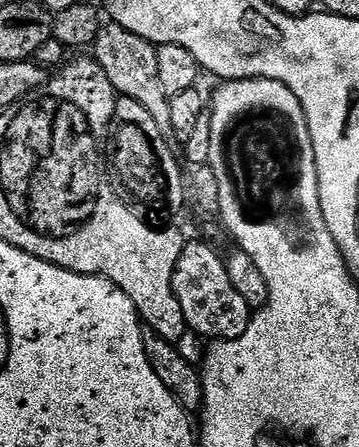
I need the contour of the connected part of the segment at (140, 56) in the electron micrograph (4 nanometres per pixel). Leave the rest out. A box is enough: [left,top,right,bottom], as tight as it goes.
[91,23,178,143]

